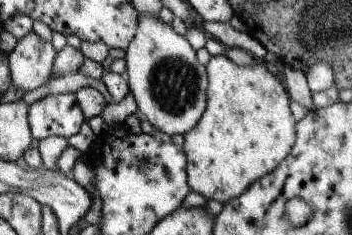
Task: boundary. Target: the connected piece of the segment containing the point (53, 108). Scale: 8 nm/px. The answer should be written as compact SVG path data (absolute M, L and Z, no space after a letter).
M73 93L47 95L27 109L31 136L41 140L48 136L64 138L78 133L83 115Z

